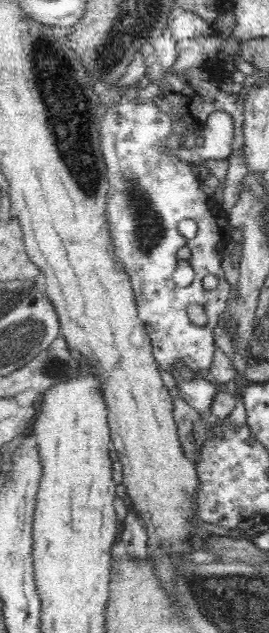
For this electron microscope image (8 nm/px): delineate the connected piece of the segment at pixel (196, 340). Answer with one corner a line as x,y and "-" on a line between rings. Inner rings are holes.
136,85
127,86
119,102
111,104
100,120
101,151
103,151
109,179
106,215
112,246
124,272
130,277
138,318
150,337
158,366
162,370
173,373
177,364
181,364
182,360
184,367
179,366
177,370
187,368
187,370
205,374
212,363
215,352
214,328
220,325
223,319
222,312
229,309
230,285
222,269
223,252
232,242
228,213
221,205
215,205
212,197
203,191
201,187
203,181
193,172
189,163
175,154
171,155
171,148
161,145
161,142
167,140
172,134
171,117
162,111
153,99
139,103
137,101
139,92
140,89
-
185,219
191,219
197,223
197,234
192,239
185,239
177,229
177,224
-
183,246
191,249
192,258
189,262
195,271
193,283
187,288
181,288
173,281
173,274
178,264
177,252
-
207,274
213,274
219,279
218,286
213,291
203,288
203,278
-
191,304
203,306
209,317
209,322
205,327
195,326
189,320
187,308

